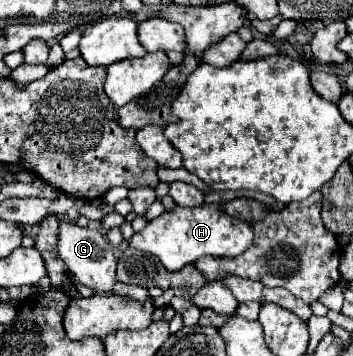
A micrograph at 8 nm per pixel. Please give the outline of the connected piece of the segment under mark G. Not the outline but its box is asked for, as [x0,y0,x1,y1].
[57,221,117,295]

